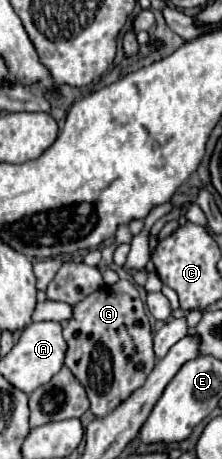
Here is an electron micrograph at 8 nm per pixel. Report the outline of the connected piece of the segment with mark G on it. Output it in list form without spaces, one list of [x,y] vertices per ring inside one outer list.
[[[120,279],[114,285],[104,285],[74,307],[74,317],[64,327],[68,343],[66,367],[86,387],[90,411],[104,417],[114,411],[124,399],[144,385],[156,365],[152,351],[152,329],[144,311],[144,303],[132,281]]]

